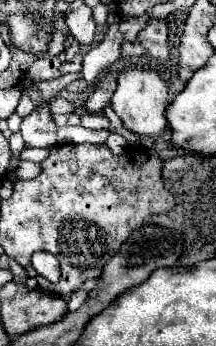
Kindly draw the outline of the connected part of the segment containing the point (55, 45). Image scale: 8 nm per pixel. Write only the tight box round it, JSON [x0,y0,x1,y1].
[47,32,65,58]

